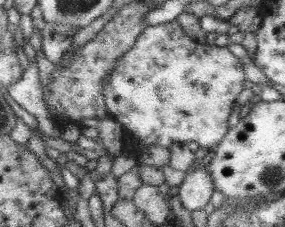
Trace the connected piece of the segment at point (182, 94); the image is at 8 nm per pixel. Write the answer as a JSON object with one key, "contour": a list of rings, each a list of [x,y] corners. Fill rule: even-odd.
{"contour":[[[176,20],[148,26],[130,49],[117,59],[115,68],[104,78],[102,95],[110,118],[122,124],[125,131],[125,154],[135,154],[137,145],[169,148],[173,143],[197,142],[211,148],[224,138],[229,127],[229,116],[245,84],[245,70],[241,59],[226,47],[200,44],[182,32]]]}

